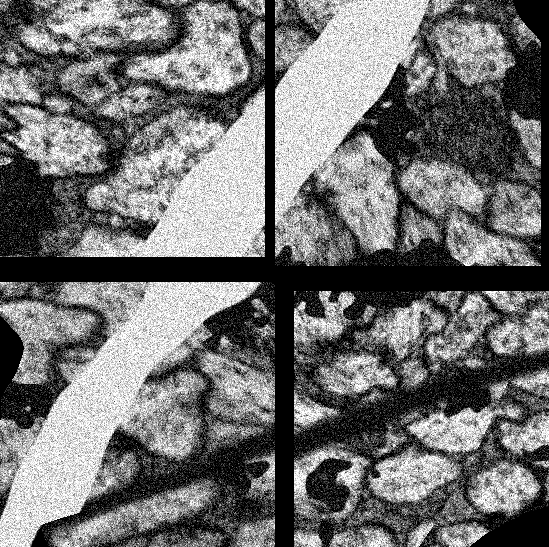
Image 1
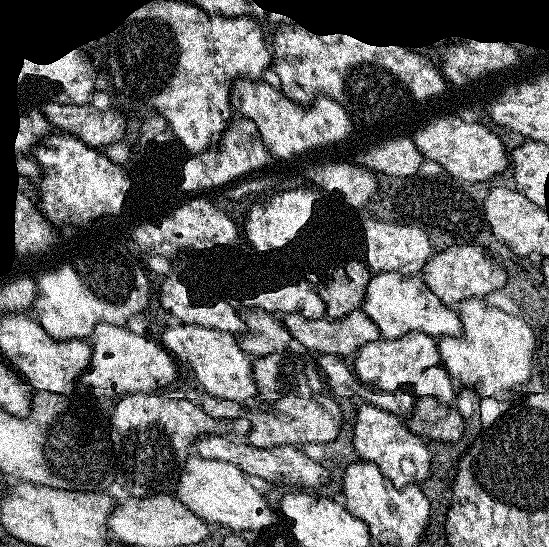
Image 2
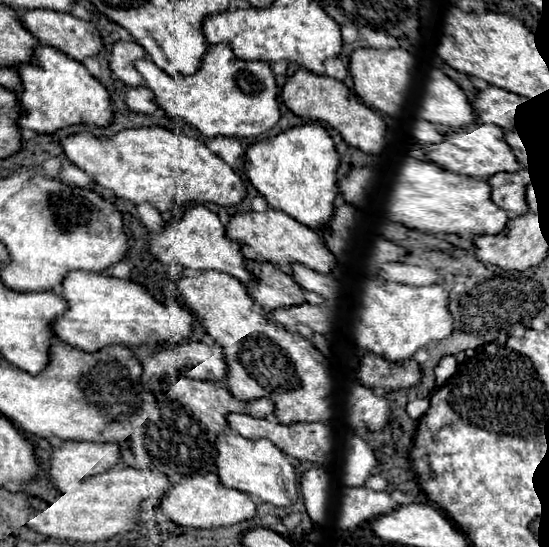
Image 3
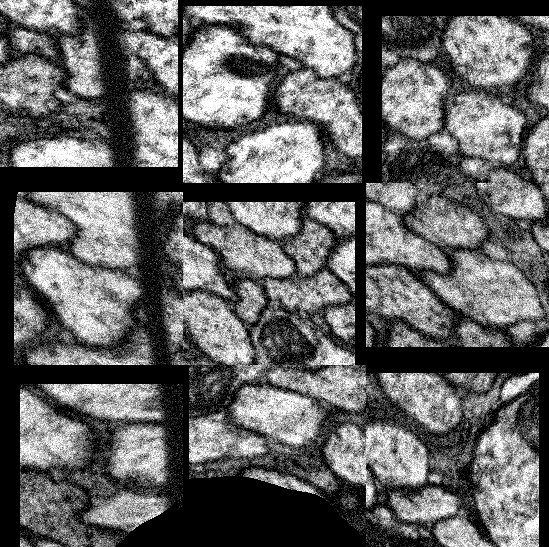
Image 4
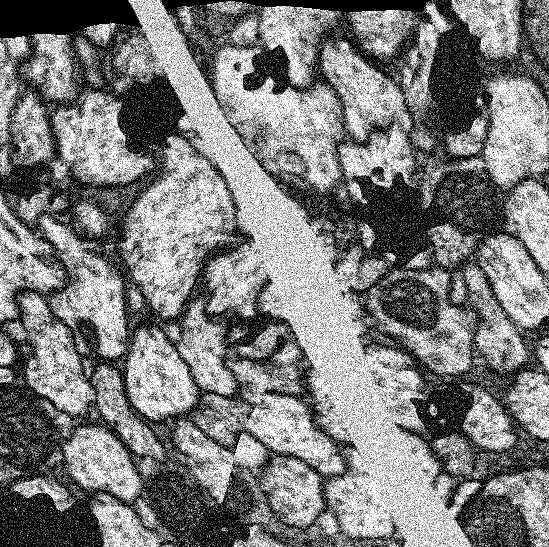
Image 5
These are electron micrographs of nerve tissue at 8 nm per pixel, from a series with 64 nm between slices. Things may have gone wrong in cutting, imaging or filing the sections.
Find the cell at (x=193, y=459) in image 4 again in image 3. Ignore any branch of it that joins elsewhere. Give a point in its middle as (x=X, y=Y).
(x=202, y=502)

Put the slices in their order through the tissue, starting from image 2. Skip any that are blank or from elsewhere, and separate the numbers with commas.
2, 3, 5, 4, 1

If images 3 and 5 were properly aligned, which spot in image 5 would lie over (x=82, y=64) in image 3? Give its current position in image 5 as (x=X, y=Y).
(x=55, y=146)

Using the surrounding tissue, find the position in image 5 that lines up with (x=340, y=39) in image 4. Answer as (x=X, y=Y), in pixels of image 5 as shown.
(x=66, y=407)

